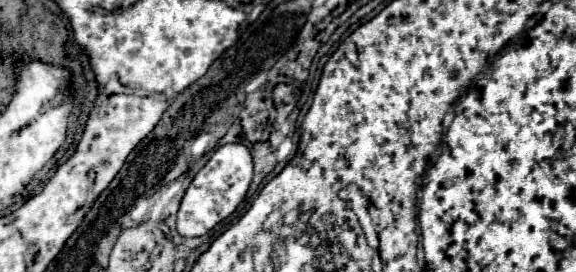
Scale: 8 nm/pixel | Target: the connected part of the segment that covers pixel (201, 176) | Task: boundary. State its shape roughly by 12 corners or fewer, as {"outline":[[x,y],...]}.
{"outline":[[226,143],[196,173],[178,209],[200,237],[246,197],[252,155]]}

